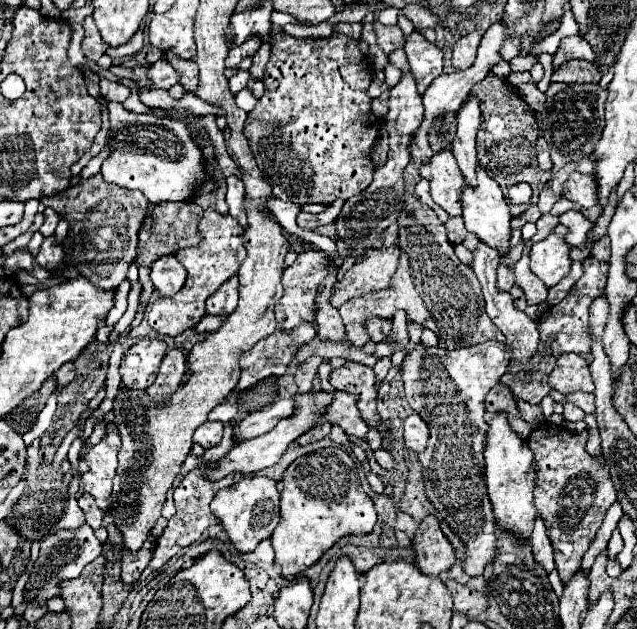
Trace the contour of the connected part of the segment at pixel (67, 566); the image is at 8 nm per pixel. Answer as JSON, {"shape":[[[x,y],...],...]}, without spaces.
{"shape":[[[82,524],[76,530],[56,530],[48,534],[40,546],[40,554],[34,562],[34,568],[30,570],[28,582],[24,586],[24,600],[38,602],[40,606],[46,606],[50,598],[60,598],[60,584],[64,580],[78,578],[86,564],[90,564],[94,558],[102,554],[102,542],[94,536],[94,530],[88,524]]]}

